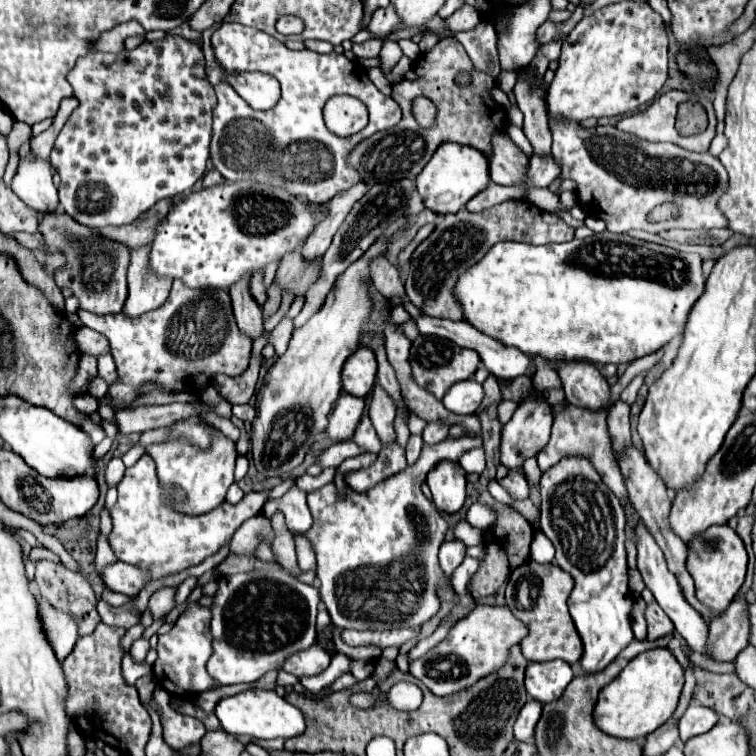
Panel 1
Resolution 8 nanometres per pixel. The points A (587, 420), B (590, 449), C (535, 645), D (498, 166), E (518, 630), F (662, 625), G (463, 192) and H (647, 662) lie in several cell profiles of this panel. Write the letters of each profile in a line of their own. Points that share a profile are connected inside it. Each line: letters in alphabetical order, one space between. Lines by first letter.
A B
C
D
E
F
G
H

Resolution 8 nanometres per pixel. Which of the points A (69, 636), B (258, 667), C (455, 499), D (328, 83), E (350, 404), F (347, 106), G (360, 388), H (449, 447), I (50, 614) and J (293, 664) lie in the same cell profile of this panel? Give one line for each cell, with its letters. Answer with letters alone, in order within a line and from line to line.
A I
B
C
D
E
F
G
H
J

